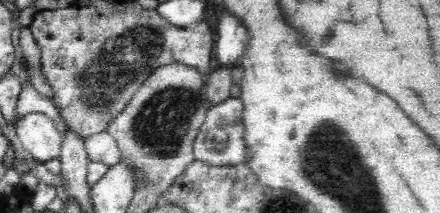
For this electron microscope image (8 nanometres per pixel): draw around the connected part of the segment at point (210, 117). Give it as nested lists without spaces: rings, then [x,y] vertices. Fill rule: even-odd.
[[[229,97],[215,106],[210,106],[205,123],[199,129],[194,142],[194,157],[209,166],[228,167],[246,162],[246,144],[243,125],[245,108],[240,97]]]

